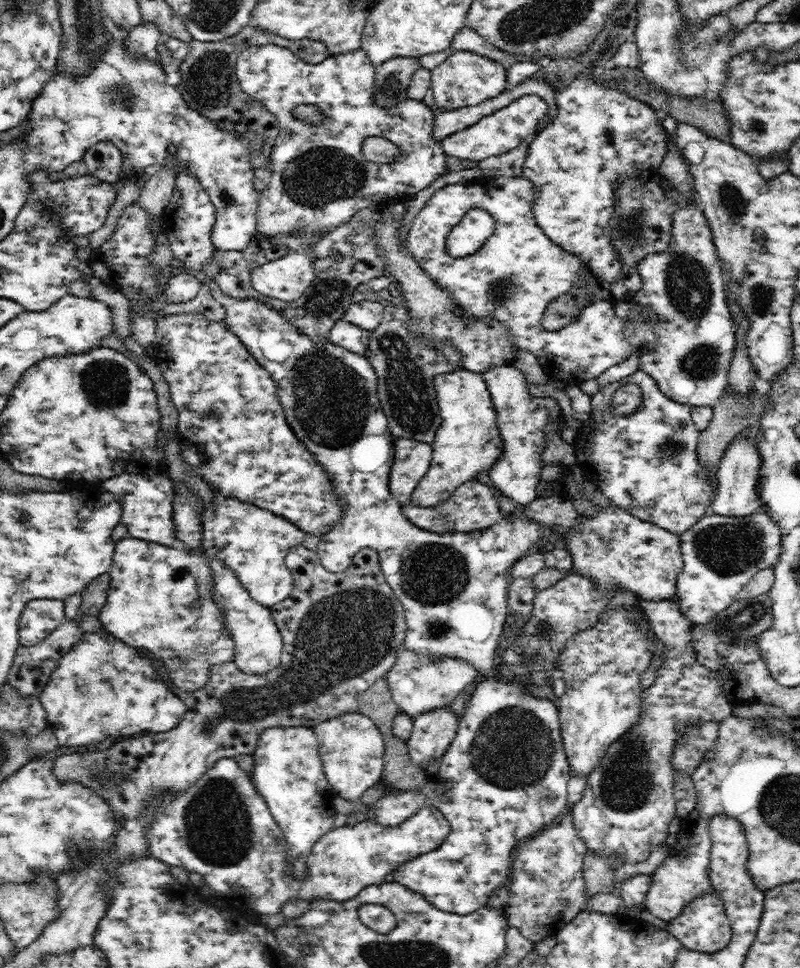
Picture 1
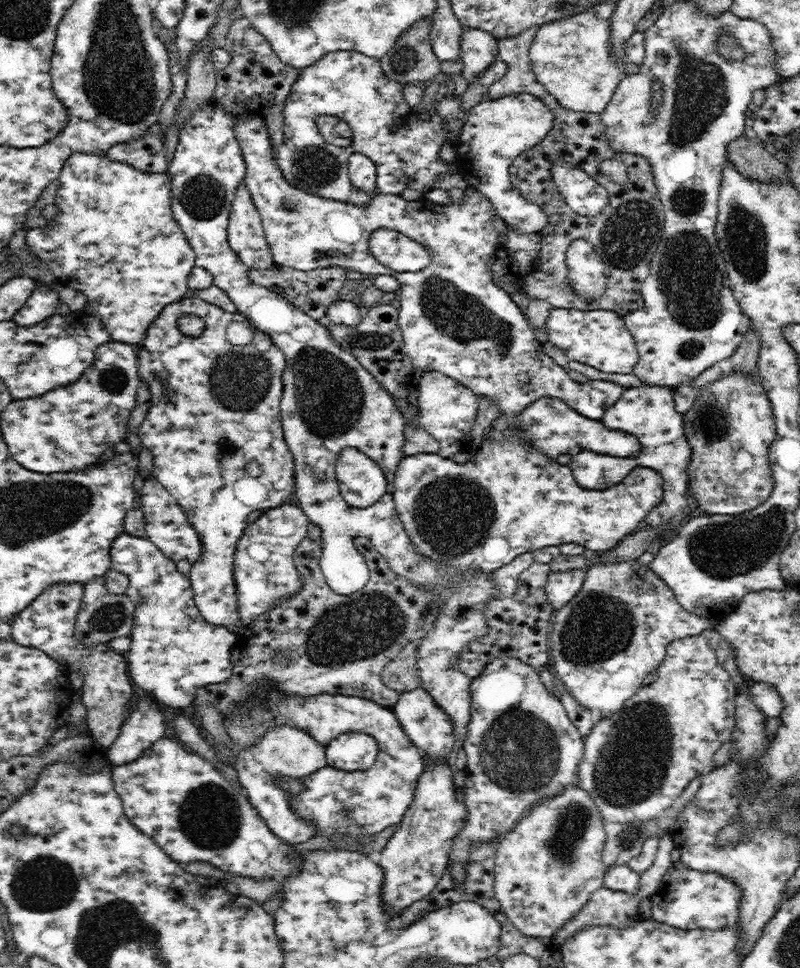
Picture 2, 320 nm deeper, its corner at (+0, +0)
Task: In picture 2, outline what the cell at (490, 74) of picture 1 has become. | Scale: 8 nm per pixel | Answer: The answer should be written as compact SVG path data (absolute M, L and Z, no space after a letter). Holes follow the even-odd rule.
M464 28L461 36L460 61L463 74L470 86L477 76L497 58L497 40L492 33L474 28Z

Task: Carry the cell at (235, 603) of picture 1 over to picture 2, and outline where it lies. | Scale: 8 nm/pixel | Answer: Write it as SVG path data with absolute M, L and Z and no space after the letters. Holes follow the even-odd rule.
M183 297L167 304L152 321L146 338L138 344L138 353L139 377L148 385L152 397L137 435L143 447L153 454L151 474L178 501L202 541L202 556L192 563L188 574L196 606L210 625L232 631L238 618L233 560L238 540L249 524L246 518L254 510L295 501L295 460L283 435L280 412L286 357L270 336L257 330L244 315L226 312L200 297ZM188 314L195 314L205 322L202 336L185 336L179 330L178 320ZM227 328L249 328L254 338L244 346L230 344L226 339Z

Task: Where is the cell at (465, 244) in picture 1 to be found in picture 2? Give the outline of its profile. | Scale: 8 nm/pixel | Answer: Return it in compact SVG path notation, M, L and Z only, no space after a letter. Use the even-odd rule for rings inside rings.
M244 113L236 121L235 135L246 167L243 182L260 214L274 263L296 271L340 267L366 275L395 276L401 291L398 326L403 335L404 351L412 364L420 370L442 372L477 395L487 396L499 404L498 418L485 431L473 459L461 464L439 454L422 452L405 455L398 463L393 501L402 526L416 550L422 556L432 560L435 558L439 564L447 564L457 570L467 568L491 573L522 553L549 546L576 543L601 554L614 548L624 536L637 532L639 522L645 520L648 512L662 502L664 481L660 474L648 467L636 467L616 486L603 491L588 490L575 481L568 464L558 464L557 459L546 456L546 453L518 437L518 414L522 414L528 404L542 396L563 400L576 412L600 421L604 412L622 396L625 388L605 378L588 379L581 383L574 381L568 370L542 352L542 344L536 340L525 313L511 295L492 281L489 261L500 236L494 228L494 217L498 217L498 214L492 202L471 186L464 190L465 197L456 204L436 204L426 197L408 201L400 195L382 193L374 193L365 208L344 201L327 200L292 187L284 179L276 163L277 150L272 147L268 127L262 117ZM378 228L400 232L430 249L433 254L431 264L419 272L395 272L384 267L369 252L370 236Z

